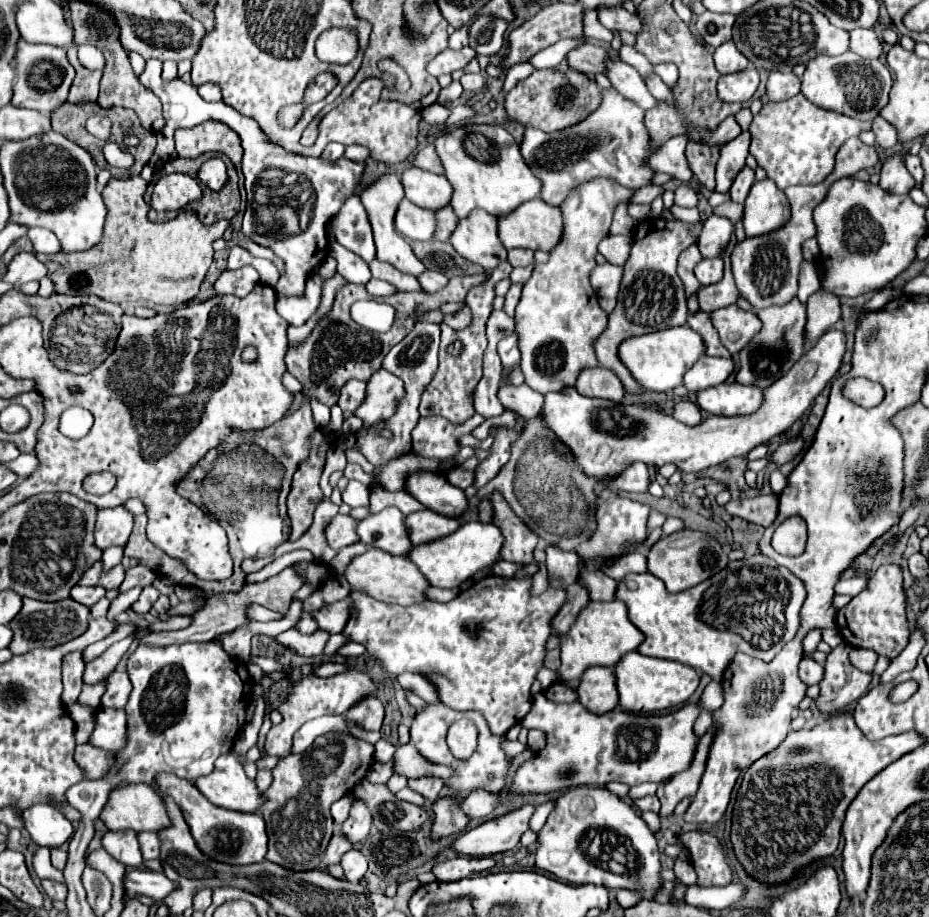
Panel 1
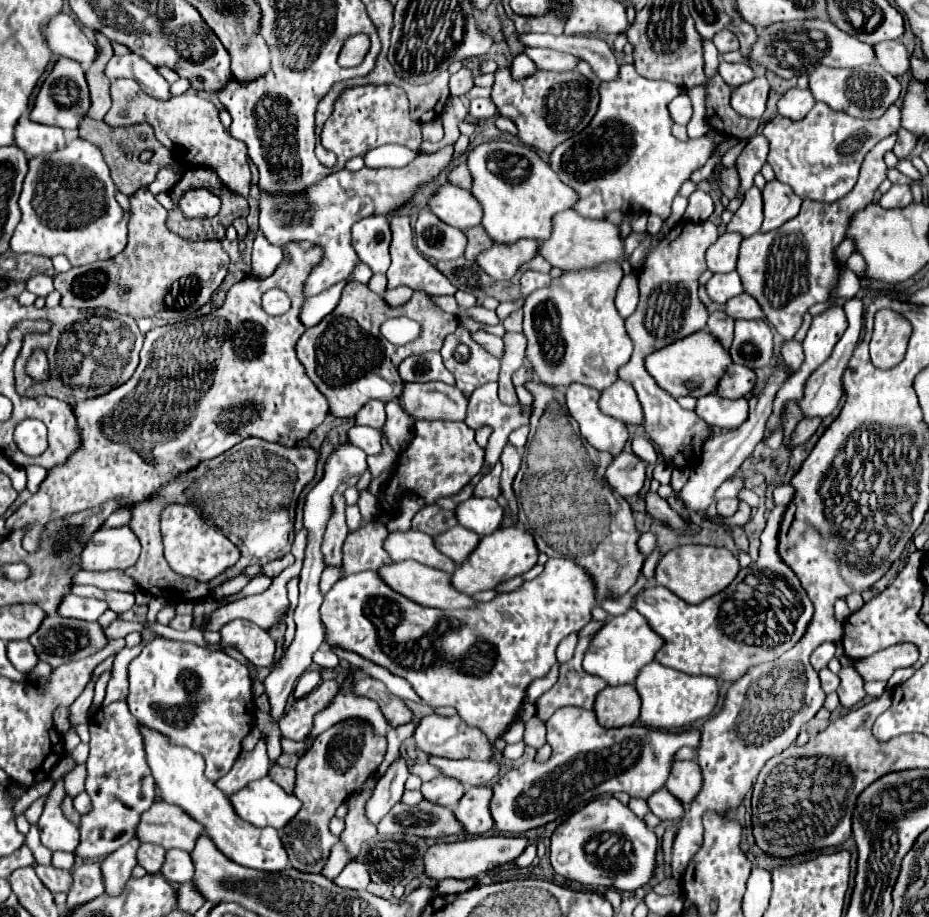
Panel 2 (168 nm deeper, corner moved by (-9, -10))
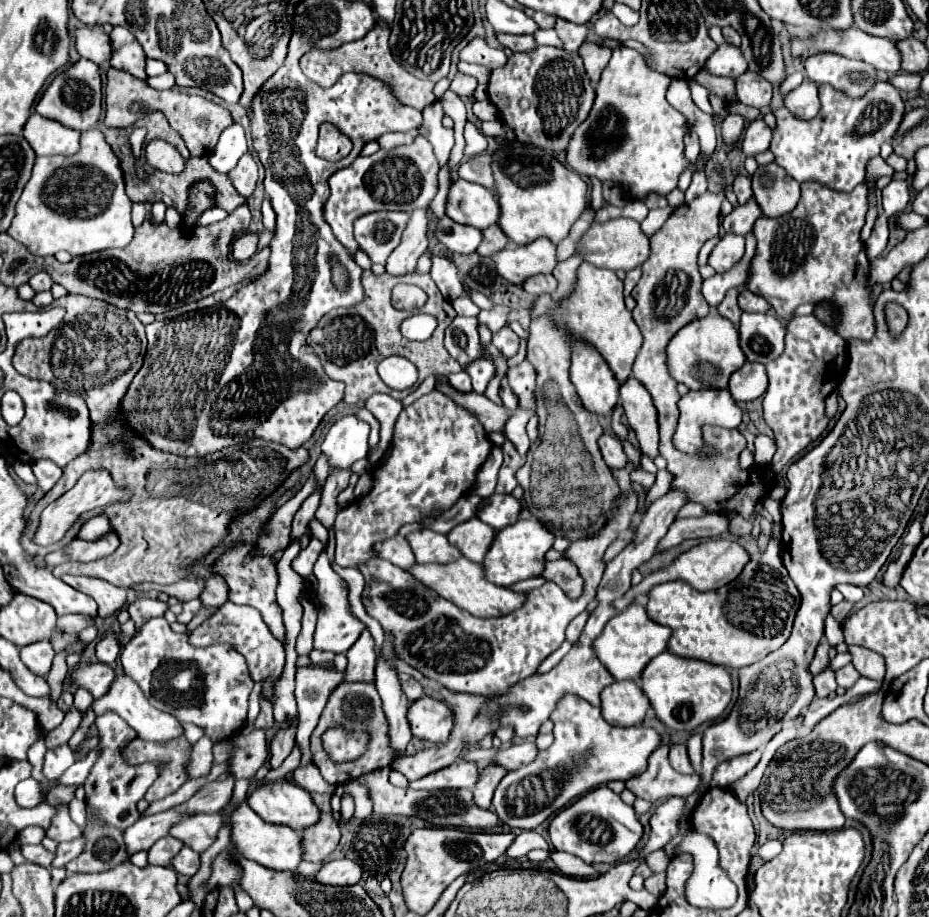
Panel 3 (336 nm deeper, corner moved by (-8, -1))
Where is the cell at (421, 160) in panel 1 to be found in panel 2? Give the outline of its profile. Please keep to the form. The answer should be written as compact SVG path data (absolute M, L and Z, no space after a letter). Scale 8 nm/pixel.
M458 164L458 166L452 166L452 170L448 172L448 182L452 182L454 186L458 188L464 188L464 190L470 190L470 172L466 168L466 164Z

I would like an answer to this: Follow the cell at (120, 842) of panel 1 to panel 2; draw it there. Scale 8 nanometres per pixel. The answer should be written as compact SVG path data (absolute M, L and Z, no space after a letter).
M140 844L138 848L138 864L148 872L148 874L156 874L160 872L160 866L164 862L164 848L156 846L156 844Z

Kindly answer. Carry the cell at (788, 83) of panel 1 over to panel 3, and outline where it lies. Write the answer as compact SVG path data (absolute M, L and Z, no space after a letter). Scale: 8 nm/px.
M803 81L797 89L793 89L785 97L785 107L799 119L813 119L819 113L819 97L817 85L811 81Z

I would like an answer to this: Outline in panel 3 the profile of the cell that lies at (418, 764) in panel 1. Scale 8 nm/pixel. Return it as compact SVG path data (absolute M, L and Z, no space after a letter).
M519 741L519 743L515 743L511 749L497 753L495 761L497 761L501 767L507 767L507 769L511 771L511 769L519 769L519 767L535 761L537 753L539 753L539 749L535 747L535 743Z

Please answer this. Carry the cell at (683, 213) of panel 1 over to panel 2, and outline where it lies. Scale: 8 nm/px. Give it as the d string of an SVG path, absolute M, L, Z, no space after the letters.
M634 64L620 66L618 80L600 84L600 108L592 122L584 128L584 132L568 138L554 152L548 154L550 168L560 176L564 184L578 192L578 200L572 206L580 216L602 220L610 212L648 212L666 220L672 214L672 200L678 194L680 186L690 178L690 174L706 164L712 154L710 136L702 136L698 140L676 140L670 134L672 118L668 114L666 104L678 96L682 90L676 84L668 84L668 80L648 80L640 76Z

